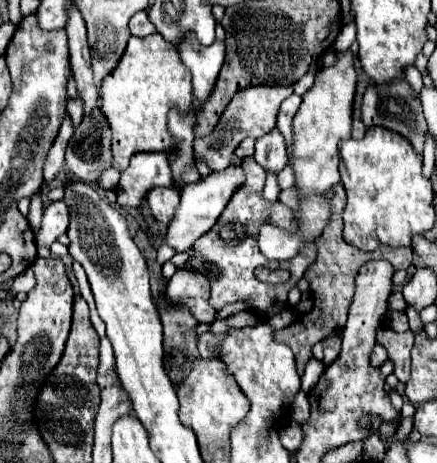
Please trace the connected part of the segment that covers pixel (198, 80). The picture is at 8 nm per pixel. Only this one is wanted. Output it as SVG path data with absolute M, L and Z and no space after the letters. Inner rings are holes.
M185 37L185 41L181 43L181 61L193 77L193 95L197 101L203 103L209 99L217 75L221 71L223 59L225 43L221 41L215 41L209 47L201 47L197 45L197 41L193 41L193 37Z

